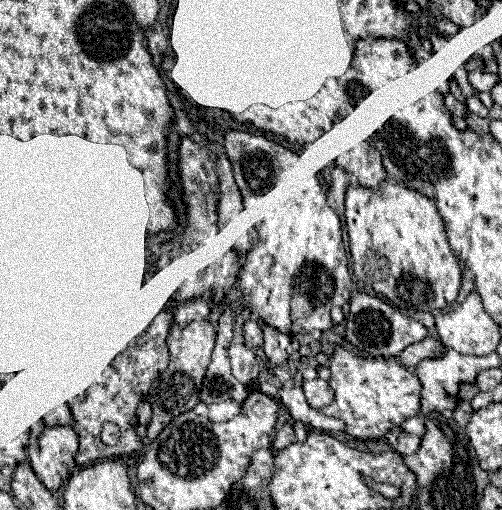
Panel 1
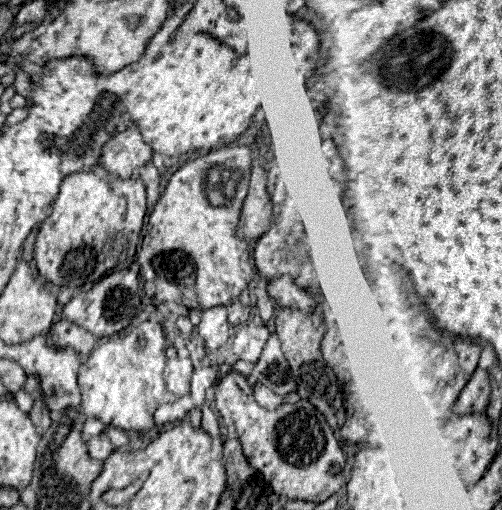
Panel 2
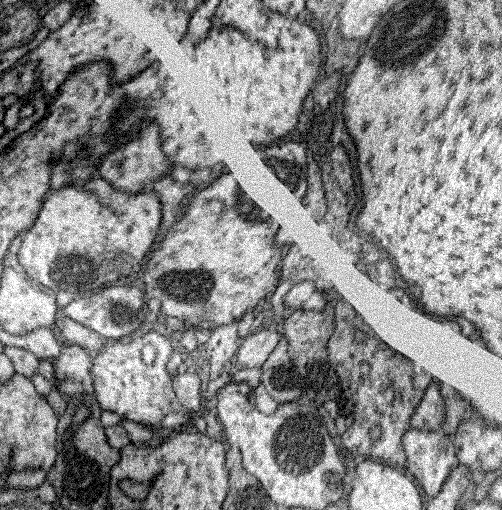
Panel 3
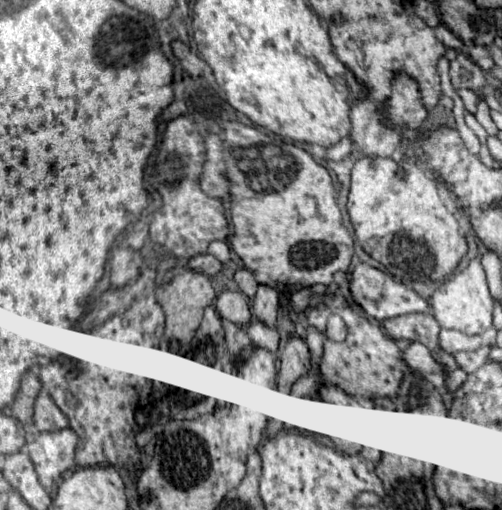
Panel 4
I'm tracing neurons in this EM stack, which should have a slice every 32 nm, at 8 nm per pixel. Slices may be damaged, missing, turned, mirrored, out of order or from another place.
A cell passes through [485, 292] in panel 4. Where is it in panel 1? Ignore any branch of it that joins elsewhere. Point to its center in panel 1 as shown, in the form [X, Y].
[469, 331]

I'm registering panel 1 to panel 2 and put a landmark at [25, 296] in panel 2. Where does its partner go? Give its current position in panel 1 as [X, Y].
[466, 319]

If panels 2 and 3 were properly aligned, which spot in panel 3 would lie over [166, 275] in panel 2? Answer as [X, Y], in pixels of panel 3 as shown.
[177, 295]

